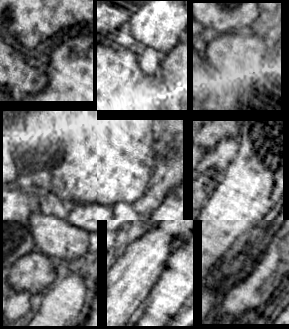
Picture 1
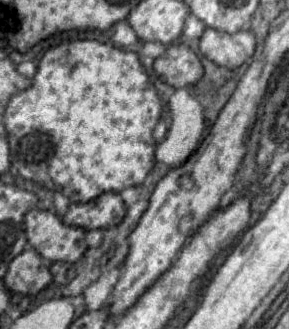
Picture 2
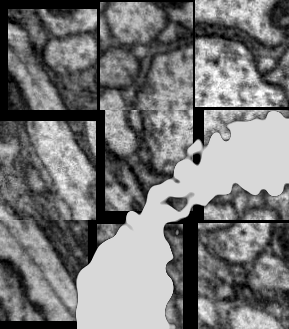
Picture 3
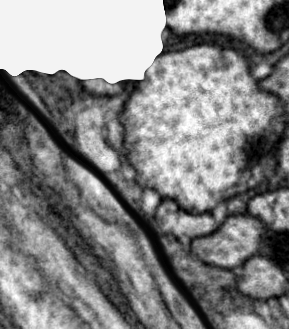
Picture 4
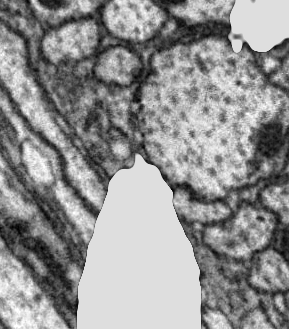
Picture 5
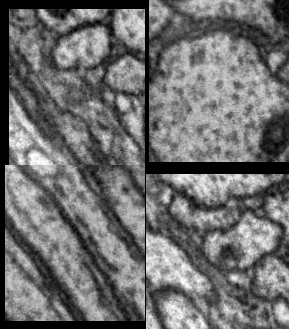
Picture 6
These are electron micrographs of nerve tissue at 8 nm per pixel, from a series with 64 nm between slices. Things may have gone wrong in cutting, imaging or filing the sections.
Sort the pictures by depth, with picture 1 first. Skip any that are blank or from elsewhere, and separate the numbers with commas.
1, 2, 3, 4, 5, 6

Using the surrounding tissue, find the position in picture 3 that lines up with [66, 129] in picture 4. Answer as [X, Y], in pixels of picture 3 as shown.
[77, 129]

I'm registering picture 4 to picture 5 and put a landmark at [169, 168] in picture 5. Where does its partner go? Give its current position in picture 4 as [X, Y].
[160, 176]

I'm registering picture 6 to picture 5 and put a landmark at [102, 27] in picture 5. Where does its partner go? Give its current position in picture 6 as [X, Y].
[110, 36]

